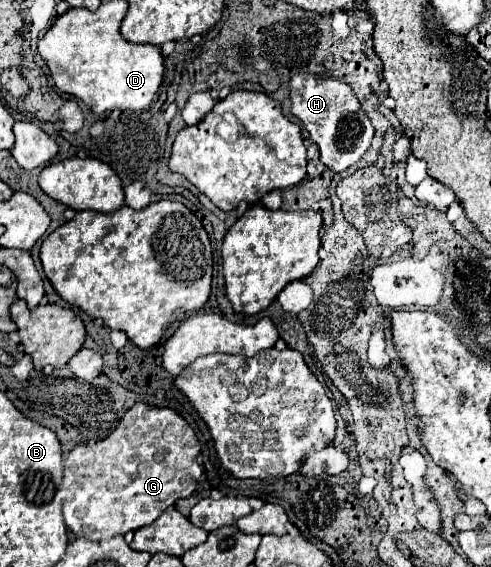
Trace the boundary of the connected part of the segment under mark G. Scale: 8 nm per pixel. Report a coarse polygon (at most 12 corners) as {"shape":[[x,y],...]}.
{"shape":[[127,409],[61,450],[55,492],[91,541],[151,525],[201,477],[177,411]]}

